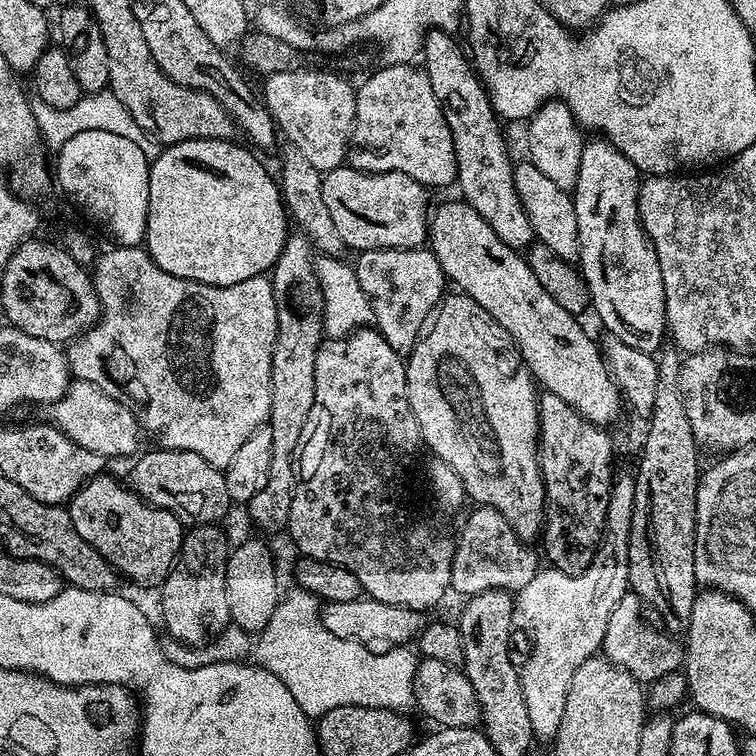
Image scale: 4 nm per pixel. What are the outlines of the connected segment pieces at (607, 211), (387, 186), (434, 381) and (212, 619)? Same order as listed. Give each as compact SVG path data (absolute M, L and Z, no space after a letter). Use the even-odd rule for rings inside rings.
M592 138L587 141L582 150L582 166L578 166L578 182L574 189L572 201L574 202L574 210L578 218L578 242L580 243L580 259L578 267L583 278L588 283L588 294L590 297L590 308L598 319L604 323L603 331L605 333L622 338L622 342L626 342L626 346L634 346L634 350L642 350L653 354L661 351L660 343L666 340L666 329L668 327L668 317L664 315L666 310L666 298L664 297L664 287L662 286L662 274L658 270L658 258L654 254L652 244L648 240L648 236L644 232L644 227L640 221L640 211L638 210L638 194L642 183L641 173L630 162L630 158L622 155L612 144L603 138Z
M341 166L323 173L322 198L326 201L326 210L330 210L330 218L334 222L334 230L338 230L349 249L365 248L419 248L428 239L430 223L430 204L425 185L401 172L360 172L351 166Z
M463 294L445 295L440 301L440 307L436 309L430 323L427 325L426 331L416 341L412 351L407 353L406 367L408 370L408 397L410 398L410 406L414 418L420 427L420 439L425 449L436 455L435 459L439 463L450 466L450 470L454 470L454 474L458 474L458 478L464 487L464 495L473 505L482 508L493 508L510 524L510 526L520 535L521 541L529 542L541 535L544 526L544 480L540 476L540 454L538 445L540 443L540 402L538 399L538 385L531 372L528 371L528 365L524 363L522 354L516 349L516 344L510 338L510 334L498 321L490 314L486 314L486 310L482 310L482 306L478 306L478 302L474 302L474 298Z
M197 524L184 533L180 553L176 555L170 574L159 589L164 624L174 639L188 644L184 646L203 645L209 637L219 633L229 623L230 613L226 598L229 551L230 543L228 544L223 530L216 524ZM208 635L210 636L207 638Z

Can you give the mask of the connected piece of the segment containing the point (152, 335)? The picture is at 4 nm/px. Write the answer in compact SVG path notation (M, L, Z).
M112 246L109 252L104 252L95 257L94 267L91 269L90 275L92 284L96 287L96 297L100 299L100 318L84 333L83 336L77 336L75 340L67 345L66 355L68 358L68 367L71 375L77 380L85 380L94 386L98 386L106 394L110 394L116 400L127 402L132 411L136 413L136 421L140 423L141 429L145 433L148 432L156 439L155 443L162 448L173 448L174 450L190 450L194 454L198 454L202 458L206 458L206 462L210 462L210 466L223 470L230 462L230 458L234 458L234 454L242 447L242 442L246 442L246 438L250 438L250 434L254 434L254 430L265 427L268 423L268 415L270 414L270 362L272 361L272 351L274 350L274 342L276 341L276 303L274 302L274 290L272 289L272 281L267 275L255 276L254 278L246 278L246 282L238 282L234 286L214 286L213 284L203 284L197 280L187 280L186 278L178 278L174 274L166 274L166 270L162 270L157 266L152 257L148 255L143 247L119 247Z

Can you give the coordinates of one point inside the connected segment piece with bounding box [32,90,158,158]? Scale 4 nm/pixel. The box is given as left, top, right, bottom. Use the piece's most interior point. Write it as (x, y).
(101, 110)

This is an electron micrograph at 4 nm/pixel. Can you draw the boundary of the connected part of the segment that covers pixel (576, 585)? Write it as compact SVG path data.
M631 475L615 477L612 493L608 496L608 509L604 515L604 536L595 556L582 570L582 574L562 574L548 566L537 570L534 578L515 593L512 601L512 622L528 635L532 653L524 668L519 669L522 698L526 698L526 711L530 714L532 735L537 741L555 741L558 726L562 726L562 710L566 710L566 690L574 670L591 656L601 651L606 622L614 614L614 606L629 595L628 543L630 522L634 518L634 486Z

